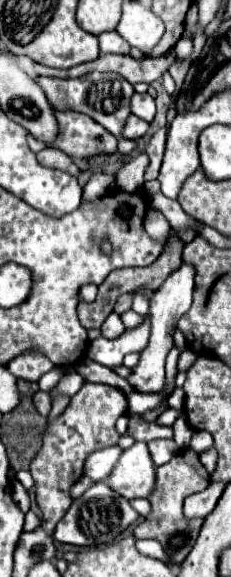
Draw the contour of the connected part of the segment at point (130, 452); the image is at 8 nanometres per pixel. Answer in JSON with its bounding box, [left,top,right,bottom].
[108,441,156,499]

